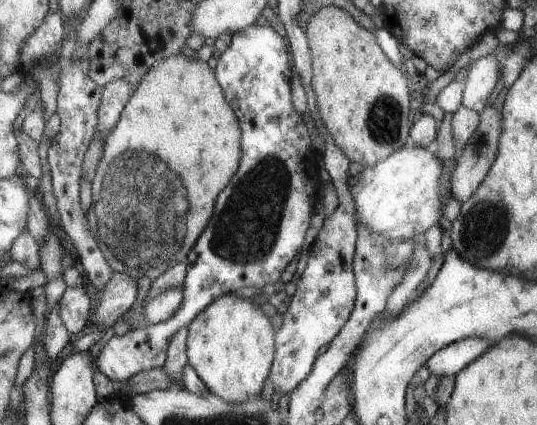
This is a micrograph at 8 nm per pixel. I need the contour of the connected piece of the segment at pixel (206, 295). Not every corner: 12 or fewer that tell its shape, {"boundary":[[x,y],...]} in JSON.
{"boundary":[[231,34],[216,80],[236,172],[169,320],[113,336],[113,383],[165,364],[218,296],[265,290],[302,246],[316,162],[282,38]]}

